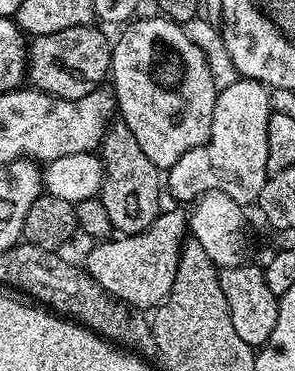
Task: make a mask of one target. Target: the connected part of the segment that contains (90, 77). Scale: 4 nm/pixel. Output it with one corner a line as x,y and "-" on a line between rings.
96,24
62,28
62,32
37,34
28,48
27,81
37,90
44,90
66,100
78,100
101,85
112,69
113,43

